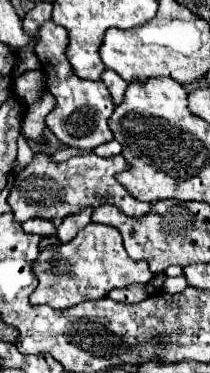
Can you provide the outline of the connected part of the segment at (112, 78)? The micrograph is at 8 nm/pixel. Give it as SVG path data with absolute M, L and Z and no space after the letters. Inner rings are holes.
M106 70L106 72L102 74L102 82L104 82L106 88L110 90L114 106L118 106L118 104L122 102L122 98L124 98L124 90L126 90L128 82L126 82L124 78L120 78L120 76L118 76L116 72L112 72L112 70Z

